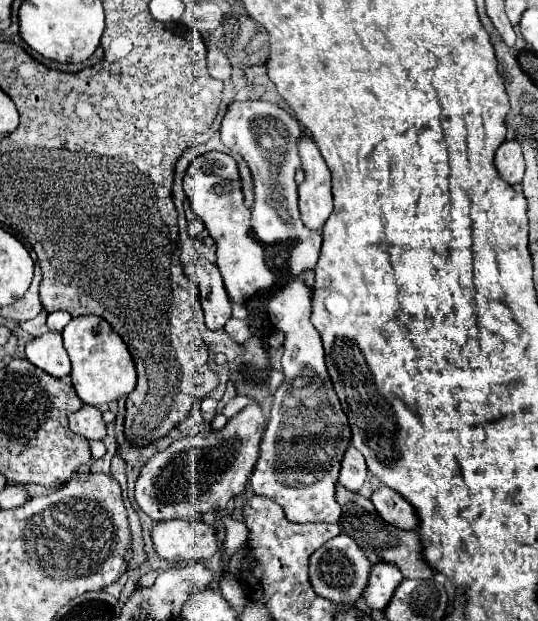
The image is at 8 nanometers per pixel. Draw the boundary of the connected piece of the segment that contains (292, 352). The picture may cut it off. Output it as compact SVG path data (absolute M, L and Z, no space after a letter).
M293 277L281 291L271 297L269 317L277 329L285 333L283 341L283 373L285 381L275 391L275 403L271 407L271 421L261 439L261 455L249 477L249 485L257 495L265 495L279 503L285 517L293 523L337 523L341 517L341 507L335 501L335 483L339 477L339 463L345 449L349 447L351 431L341 403L333 391L331 377L327 375L325 355L319 331L309 321L311 317L311 289L303 279Z

